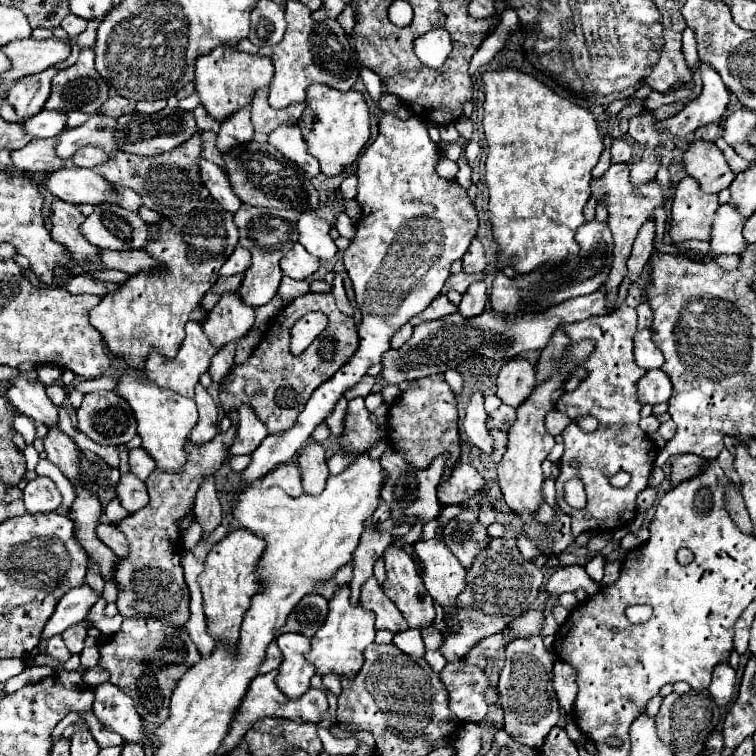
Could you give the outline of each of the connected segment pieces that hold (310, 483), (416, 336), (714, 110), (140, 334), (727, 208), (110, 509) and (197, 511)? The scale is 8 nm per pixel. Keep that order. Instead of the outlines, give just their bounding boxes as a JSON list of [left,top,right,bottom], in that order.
[[298,441,328,495],[382,287,608,385],[662,61,730,137],[90,197,238,369],[710,205,746,257],[104,499,130,523],[194,477,222,539]]

